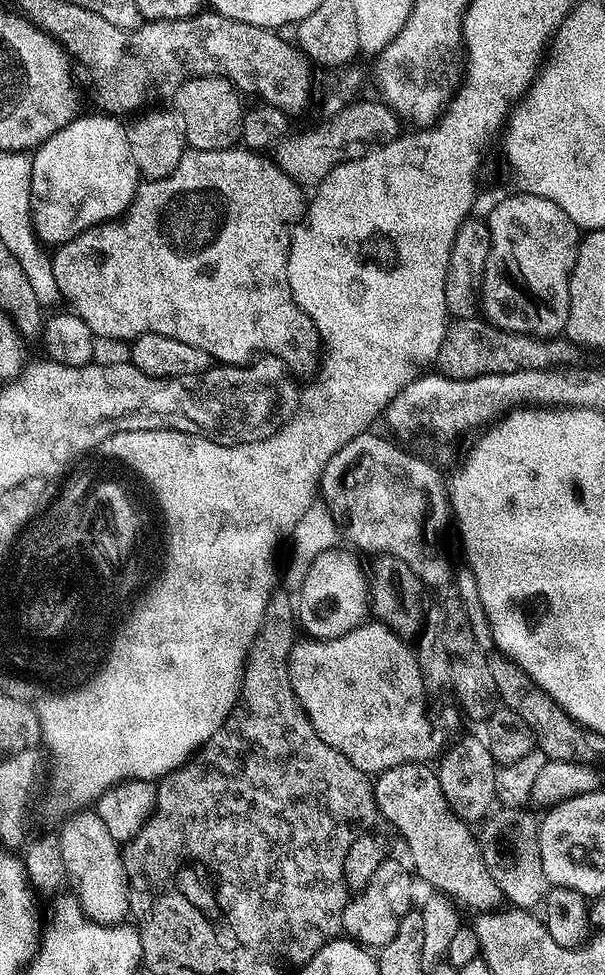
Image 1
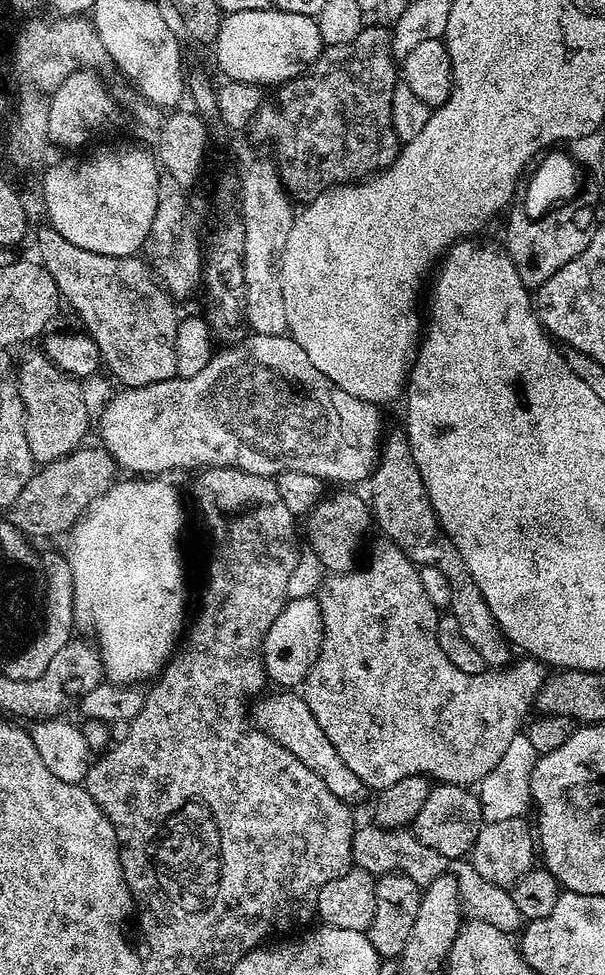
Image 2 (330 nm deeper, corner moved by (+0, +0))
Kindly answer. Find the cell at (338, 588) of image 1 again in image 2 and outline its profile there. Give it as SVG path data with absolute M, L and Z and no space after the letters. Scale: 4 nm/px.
M315 595L289 599L282 614L274 618L274 626L264 633L264 670L267 679L280 684L276 686L284 690L303 685L318 658L323 641L324 627L319 599Z

